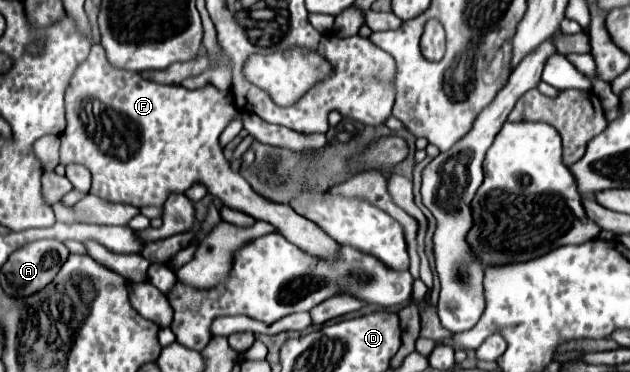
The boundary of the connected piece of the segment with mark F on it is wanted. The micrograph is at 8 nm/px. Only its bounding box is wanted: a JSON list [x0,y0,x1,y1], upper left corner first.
[60,44,340,262]

